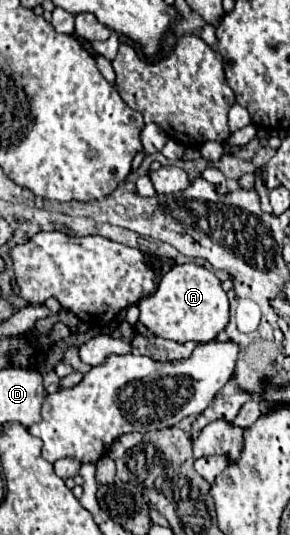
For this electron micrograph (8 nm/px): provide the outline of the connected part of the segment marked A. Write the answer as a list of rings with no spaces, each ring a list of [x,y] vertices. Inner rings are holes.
[[[195,263],[175,265],[163,279],[153,295],[137,303],[141,315],[139,321],[157,337],[177,343],[207,343],[213,341],[229,323],[229,299],[221,287],[221,281]]]

